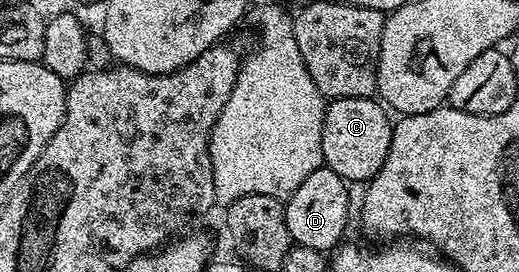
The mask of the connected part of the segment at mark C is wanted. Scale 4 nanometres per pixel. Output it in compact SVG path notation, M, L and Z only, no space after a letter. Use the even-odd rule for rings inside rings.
M375 97L331 99L325 105L322 124L323 165L349 184L371 182L386 164L386 152L390 152L394 122L388 116L389 111Z

